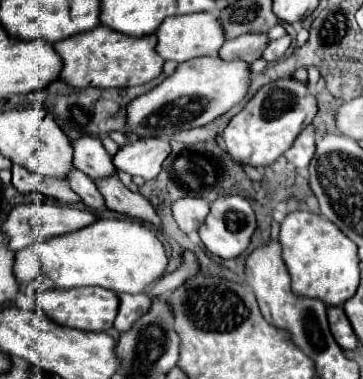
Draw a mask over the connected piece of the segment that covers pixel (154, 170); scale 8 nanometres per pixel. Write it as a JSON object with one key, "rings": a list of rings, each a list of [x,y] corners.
{"rings":[[[143,138],[129,142],[113,156],[113,164],[131,176],[141,176],[153,180],[171,154],[171,144],[167,138]]]}

